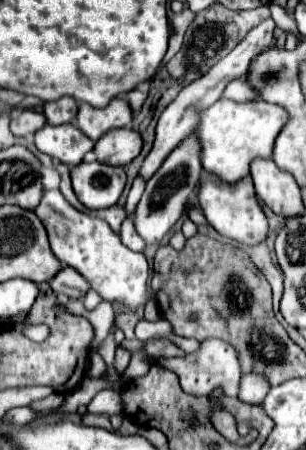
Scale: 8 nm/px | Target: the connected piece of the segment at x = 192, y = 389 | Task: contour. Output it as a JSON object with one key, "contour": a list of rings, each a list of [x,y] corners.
{"contour":[[[206,339],[200,343],[198,351],[184,355],[184,357],[172,357],[172,359],[152,359],[152,363],[158,363],[170,371],[174,371],[180,377],[180,385],[184,391],[194,395],[206,395],[214,389],[222,389],[228,397],[238,397],[240,391],[241,367],[239,359],[236,359],[236,351],[232,345],[220,341],[220,339]]]}

